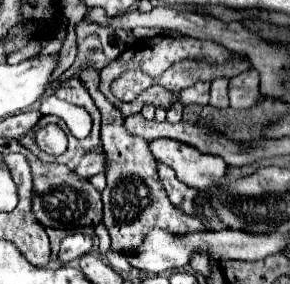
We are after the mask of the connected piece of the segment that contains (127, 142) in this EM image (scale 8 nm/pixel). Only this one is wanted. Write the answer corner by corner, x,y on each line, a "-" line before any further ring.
86,64
86,68
78,74
82,80
84,88
90,92
96,108
102,114
102,144
106,154
110,154
110,166
106,172
108,184
102,192
102,202
104,202
104,224
110,232
110,250
128,254
138,242
142,242
146,230
152,228
164,228
176,234
186,234
194,230
202,230
202,222
198,218
192,218
190,214
178,210
166,196
166,190
162,190
162,184
158,182
158,172
156,172
156,160
148,148
148,140
138,138
130,134
124,128
124,118
120,110
104,98
102,92
98,92
98,82
100,74
96,68

